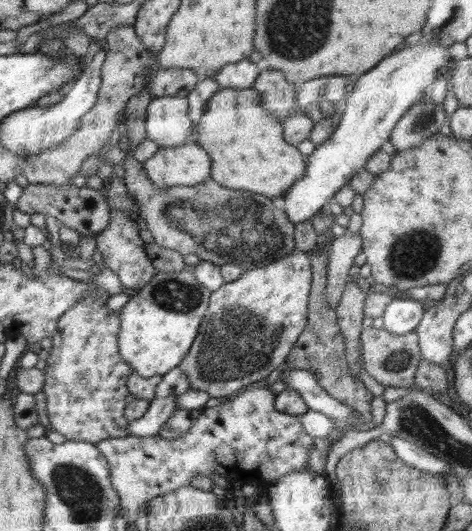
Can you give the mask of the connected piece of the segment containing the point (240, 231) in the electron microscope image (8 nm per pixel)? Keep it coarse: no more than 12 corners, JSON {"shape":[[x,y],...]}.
{"shape":[[145,86],[125,106],[123,183],[158,246],[221,267],[295,250],[295,225],[263,194],[158,188],[133,151]]}

